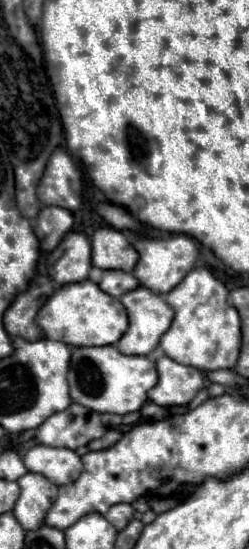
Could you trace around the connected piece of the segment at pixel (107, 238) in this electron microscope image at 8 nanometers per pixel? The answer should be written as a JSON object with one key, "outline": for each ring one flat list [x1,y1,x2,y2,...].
{"outline":[[99,227,93,237,93,267,97,269,121,269,131,271,137,263,137,251,125,239,125,235,113,227]]}

